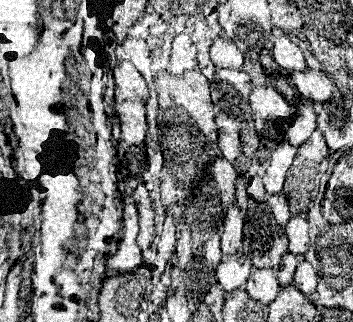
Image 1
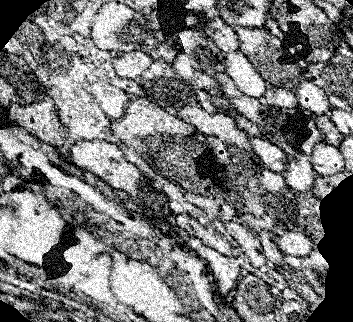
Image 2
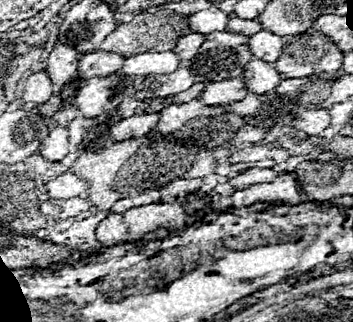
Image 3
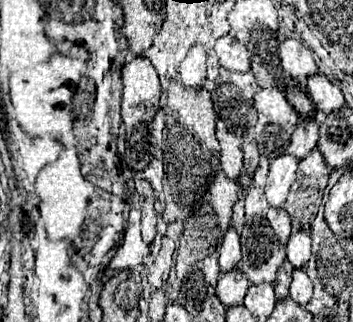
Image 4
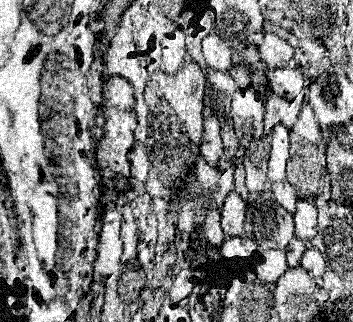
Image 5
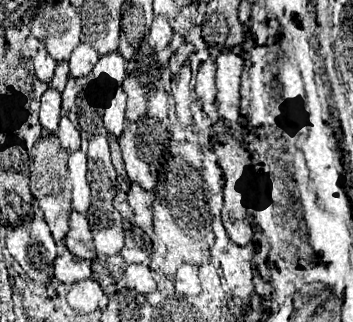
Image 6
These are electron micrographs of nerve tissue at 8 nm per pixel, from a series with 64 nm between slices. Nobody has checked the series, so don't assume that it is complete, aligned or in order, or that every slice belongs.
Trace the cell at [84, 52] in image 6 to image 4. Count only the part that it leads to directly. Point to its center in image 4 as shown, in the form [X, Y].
[260, 300]

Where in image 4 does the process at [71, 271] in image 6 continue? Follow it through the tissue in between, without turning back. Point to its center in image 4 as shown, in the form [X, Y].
[327, 96]

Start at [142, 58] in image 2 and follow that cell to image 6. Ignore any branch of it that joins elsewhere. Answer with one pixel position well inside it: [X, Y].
[139, 275]

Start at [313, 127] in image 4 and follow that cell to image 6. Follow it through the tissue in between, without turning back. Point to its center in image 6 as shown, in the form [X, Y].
[77, 238]

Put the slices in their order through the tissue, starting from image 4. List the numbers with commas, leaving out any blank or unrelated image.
4, 2, 1, 3, 5, 6

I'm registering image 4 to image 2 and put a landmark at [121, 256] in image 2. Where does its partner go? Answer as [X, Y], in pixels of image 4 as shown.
[72, 162]

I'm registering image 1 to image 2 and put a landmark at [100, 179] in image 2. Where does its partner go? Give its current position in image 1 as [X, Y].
[119, 101]

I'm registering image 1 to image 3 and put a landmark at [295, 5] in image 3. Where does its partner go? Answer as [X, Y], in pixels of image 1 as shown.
[294, 320]

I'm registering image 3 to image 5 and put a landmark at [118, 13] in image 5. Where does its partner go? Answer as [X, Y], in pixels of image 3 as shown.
[42, 254]

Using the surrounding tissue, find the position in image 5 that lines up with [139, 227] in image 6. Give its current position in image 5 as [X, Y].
[215, 114]

